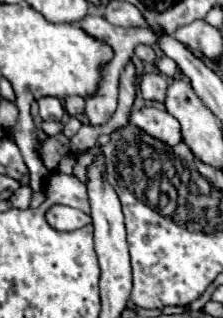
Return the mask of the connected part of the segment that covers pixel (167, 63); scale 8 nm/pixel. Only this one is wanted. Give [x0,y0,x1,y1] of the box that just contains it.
[156,55,179,77]

